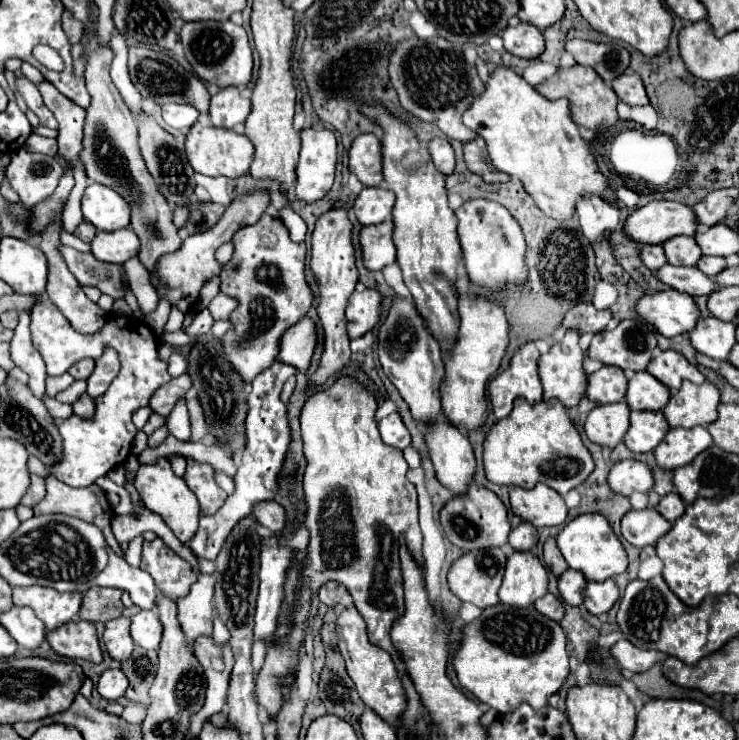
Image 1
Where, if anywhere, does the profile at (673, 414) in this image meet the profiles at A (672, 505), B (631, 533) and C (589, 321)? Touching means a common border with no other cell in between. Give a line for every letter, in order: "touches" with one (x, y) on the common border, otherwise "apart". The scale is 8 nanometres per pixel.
A: apart
B: apart
C: apart

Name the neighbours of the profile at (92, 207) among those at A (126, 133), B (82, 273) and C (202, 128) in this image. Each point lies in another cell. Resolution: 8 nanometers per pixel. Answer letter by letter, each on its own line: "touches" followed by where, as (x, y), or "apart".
A: touches (119, 195)
B: apart
C: apart

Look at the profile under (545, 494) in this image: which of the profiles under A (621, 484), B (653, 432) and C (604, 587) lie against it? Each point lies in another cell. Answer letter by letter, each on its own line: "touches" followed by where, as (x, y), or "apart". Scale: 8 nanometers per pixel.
A: apart
B: apart
C: apart

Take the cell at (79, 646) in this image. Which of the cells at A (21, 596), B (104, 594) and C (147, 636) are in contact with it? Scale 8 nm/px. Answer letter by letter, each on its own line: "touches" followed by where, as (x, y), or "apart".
A: touches (62, 625)
B: touches (85, 620)
C: apart

